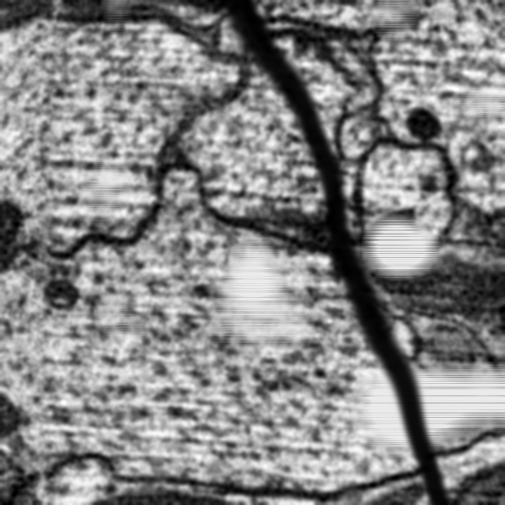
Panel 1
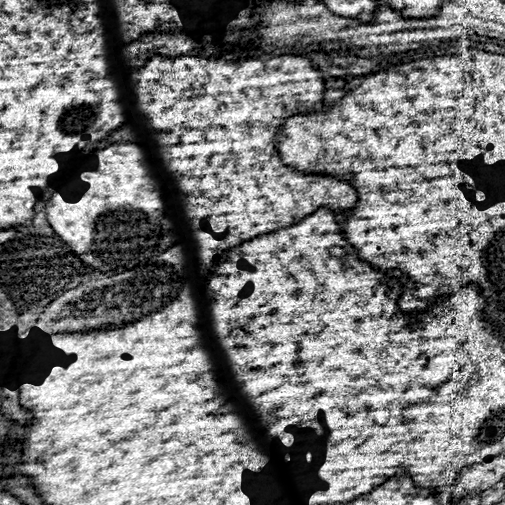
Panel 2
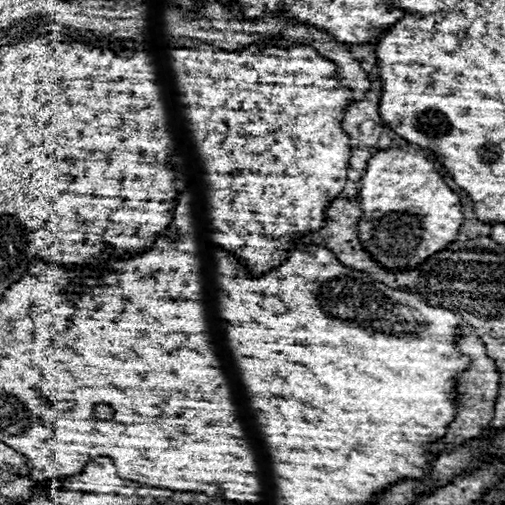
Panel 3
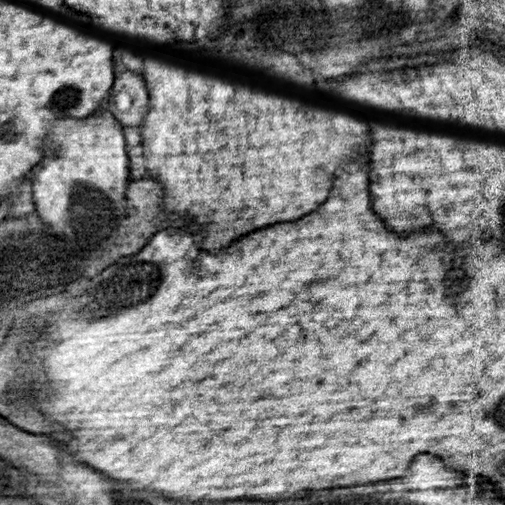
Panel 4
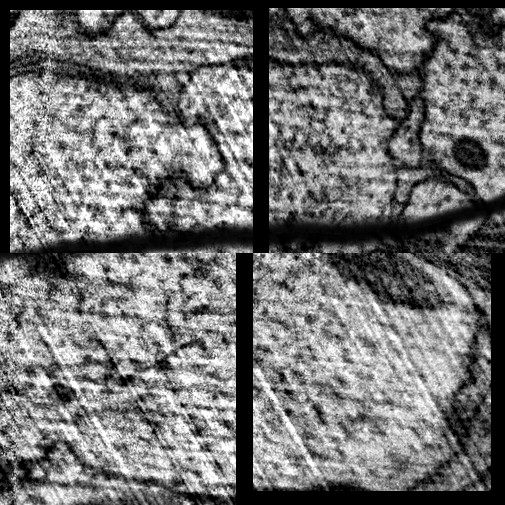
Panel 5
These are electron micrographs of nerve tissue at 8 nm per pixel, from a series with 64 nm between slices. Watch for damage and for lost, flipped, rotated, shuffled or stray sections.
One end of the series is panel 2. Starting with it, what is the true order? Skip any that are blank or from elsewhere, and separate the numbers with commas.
2, 5, 3, 4, 1

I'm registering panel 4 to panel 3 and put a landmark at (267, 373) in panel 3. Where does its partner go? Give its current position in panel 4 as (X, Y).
(207, 359)

